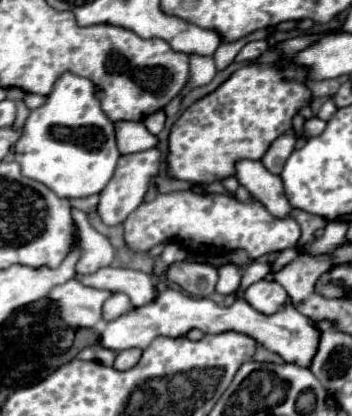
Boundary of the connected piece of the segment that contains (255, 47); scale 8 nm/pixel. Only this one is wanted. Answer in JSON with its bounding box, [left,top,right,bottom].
[235,40,269,64]

